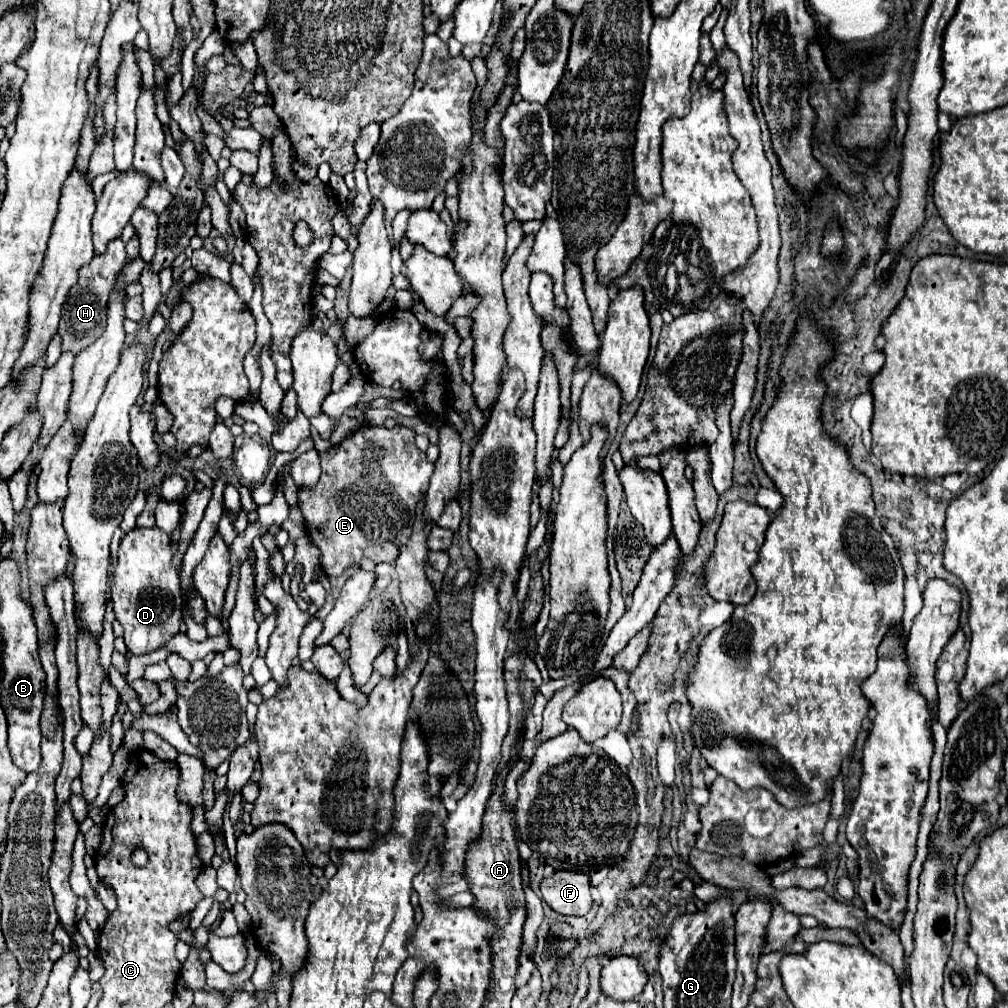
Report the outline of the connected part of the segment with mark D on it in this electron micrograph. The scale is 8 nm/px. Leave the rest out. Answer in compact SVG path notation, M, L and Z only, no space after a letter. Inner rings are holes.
M134 528L120 540L118 566L112 586L112 608L124 628L124 642L130 654L140 656L168 642L182 624L180 576L172 566L172 546L160 528Z

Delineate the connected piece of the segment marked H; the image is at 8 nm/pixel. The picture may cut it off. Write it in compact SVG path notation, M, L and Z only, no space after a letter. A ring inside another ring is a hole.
M116 238L116 240L112 240L112 244L108 244L104 256L94 256L92 264L88 264L86 268L80 268L80 280L68 294L68 300L64 302L64 312L60 318L58 334L62 336L62 352L68 350L72 354L78 354L104 332L108 298L110 298L110 292L114 290L120 270L126 264L126 258L128 256L124 250L124 242L120 238Z

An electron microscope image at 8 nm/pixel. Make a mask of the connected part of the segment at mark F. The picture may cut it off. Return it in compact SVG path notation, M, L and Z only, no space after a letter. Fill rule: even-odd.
M556 870L540 882L540 892L542 900L564 916L584 916L592 906L590 882L582 872Z

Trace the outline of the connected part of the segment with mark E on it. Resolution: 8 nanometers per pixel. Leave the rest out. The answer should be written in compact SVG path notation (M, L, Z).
M360 424L350 436L346 436L338 448L330 448L326 452L320 452L320 468L322 468L322 474L320 474L320 480L314 488L300 488L298 490L298 508L306 520L306 534L310 538L310 542L314 546L318 546L320 550L320 566L324 570L326 576L342 576L344 570L348 570L350 566L356 566L358 560L362 556L368 556L372 562L394 562L396 556L398 556L398 548L408 540L408 536L412 534L412 516L414 516L414 508L416 504L420 502L420 498L426 494L428 490L428 480L434 472L434 464L426 458L424 452L420 452L414 444L414 430L402 426L402 424L396 424L394 428L384 428L384 426L370 426L370 424Z

